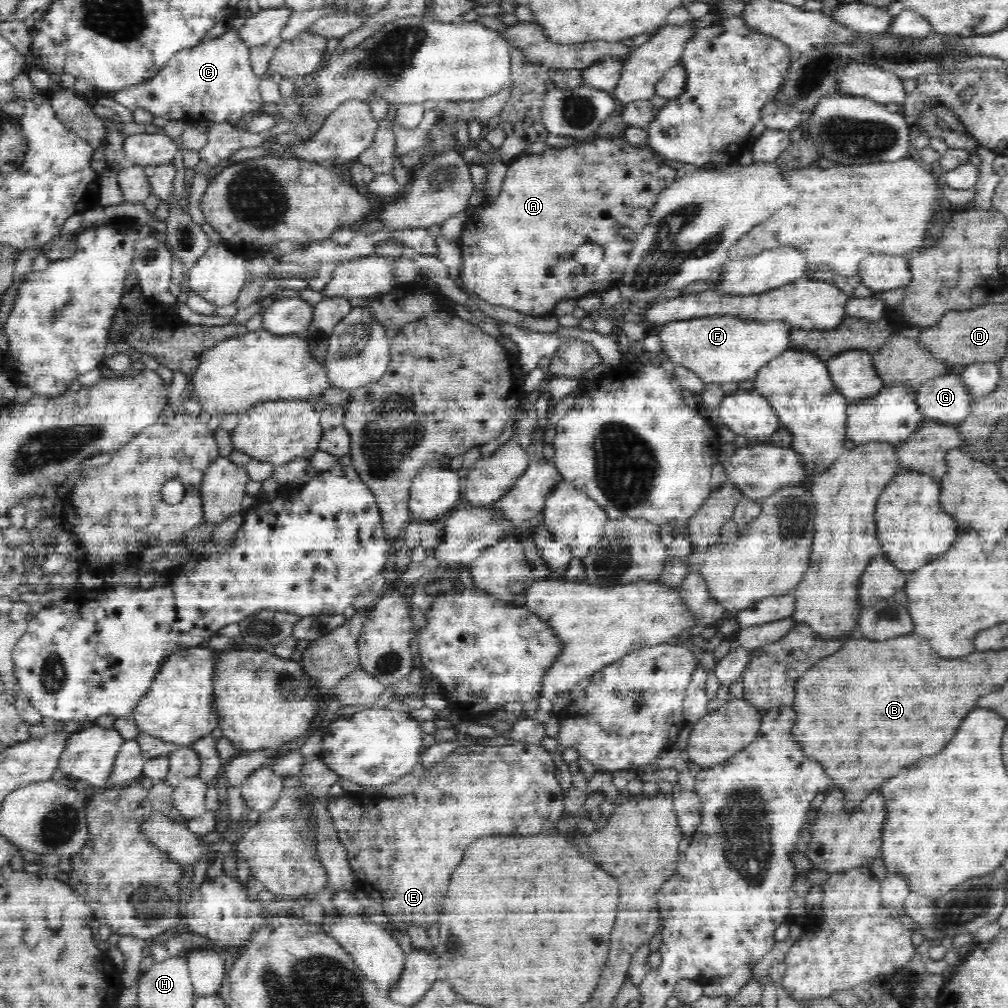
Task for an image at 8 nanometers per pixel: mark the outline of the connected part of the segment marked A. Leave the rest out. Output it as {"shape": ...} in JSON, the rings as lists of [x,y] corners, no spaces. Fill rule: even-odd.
{"shape":[[[624,135],[621,138],[601,138],[596,136],[590,143],[580,143],[579,145],[564,148],[548,146],[539,154],[524,153],[513,162],[507,163],[507,172],[503,179],[500,196],[496,198],[496,202],[494,204],[485,202],[475,213],[468,214],[464,223],[459,243],[462,249],[462,280],[465,282],[465,288],[475,292],[480,299],[488,302],[488,304],[505,306],[528,316],[550,315],[561,300],[578,299],[585,295],[600,295],[604,294],[606,290],[610,290],[610,288],[618,288],[625,275],[626,267],[629,266],[633,248],[636,246],[637,236],[650,224],[650,219],[661,192],[675,180],[676,171],[674,168],[664,166],[665,160],[661,153],[653,149],[652,144],[649,144],[646,148],[638,148],[628,143]],[[618,225],[630,226],[634,230],[634,238],[632,240],[622,240],[622,237],[614,232],[614,228]],[[583,244],[600,246],[604,251],[604,260],[602,260],[602,264],[596,266],[596,270],[592,274],[582,274],[582,276],[578,276],[578,280],[574,280],[574,262],[576,262],[574,254]]]}

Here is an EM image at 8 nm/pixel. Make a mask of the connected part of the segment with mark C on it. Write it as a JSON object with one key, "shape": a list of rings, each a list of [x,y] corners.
{"shape":[[[228,29],[220,37],[202,40],[192,48],[177,52],[150,82],[118,91],[112,97],[126,108],[143,108],[166,120],[193,122],[199,126],[224,121],[238,122],[242,118],[249,118],[254,110],[258,110],[265,103],[260,93],[260,76],[254,72],[251,64],[251,48],[240,30]]]}

